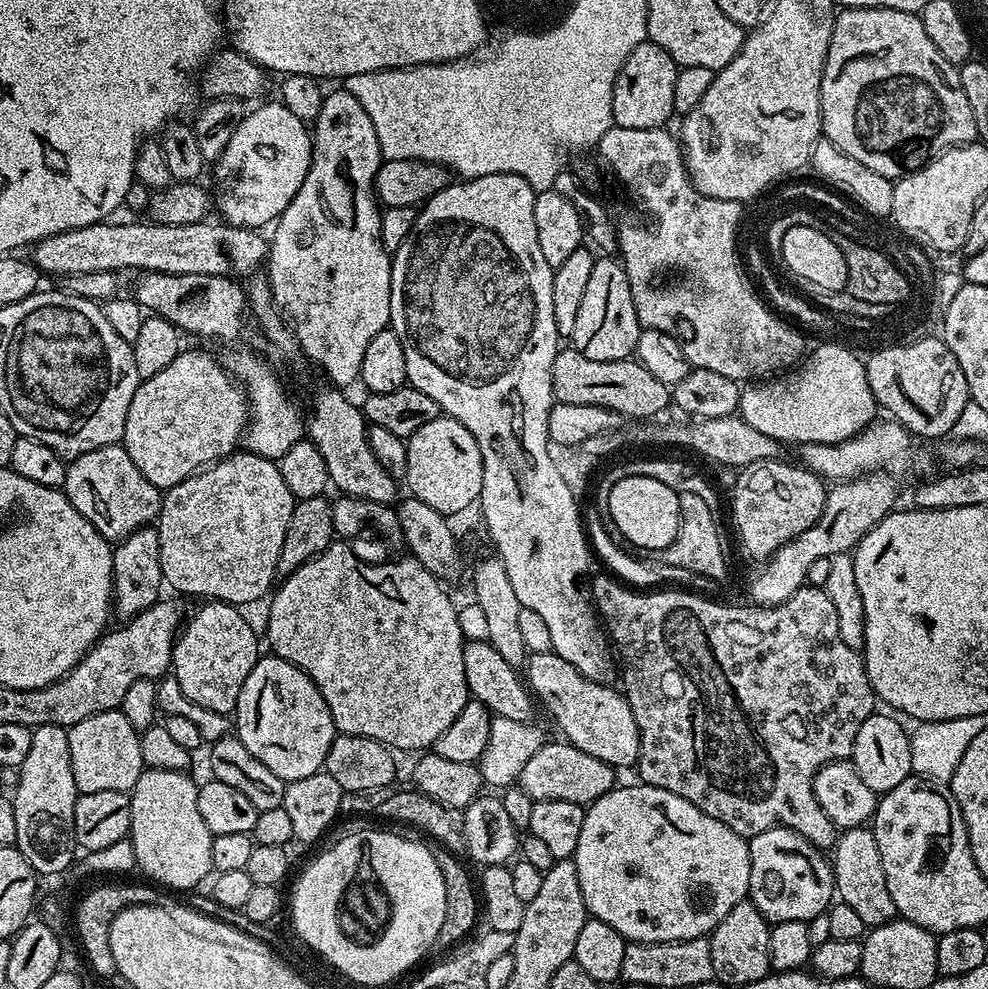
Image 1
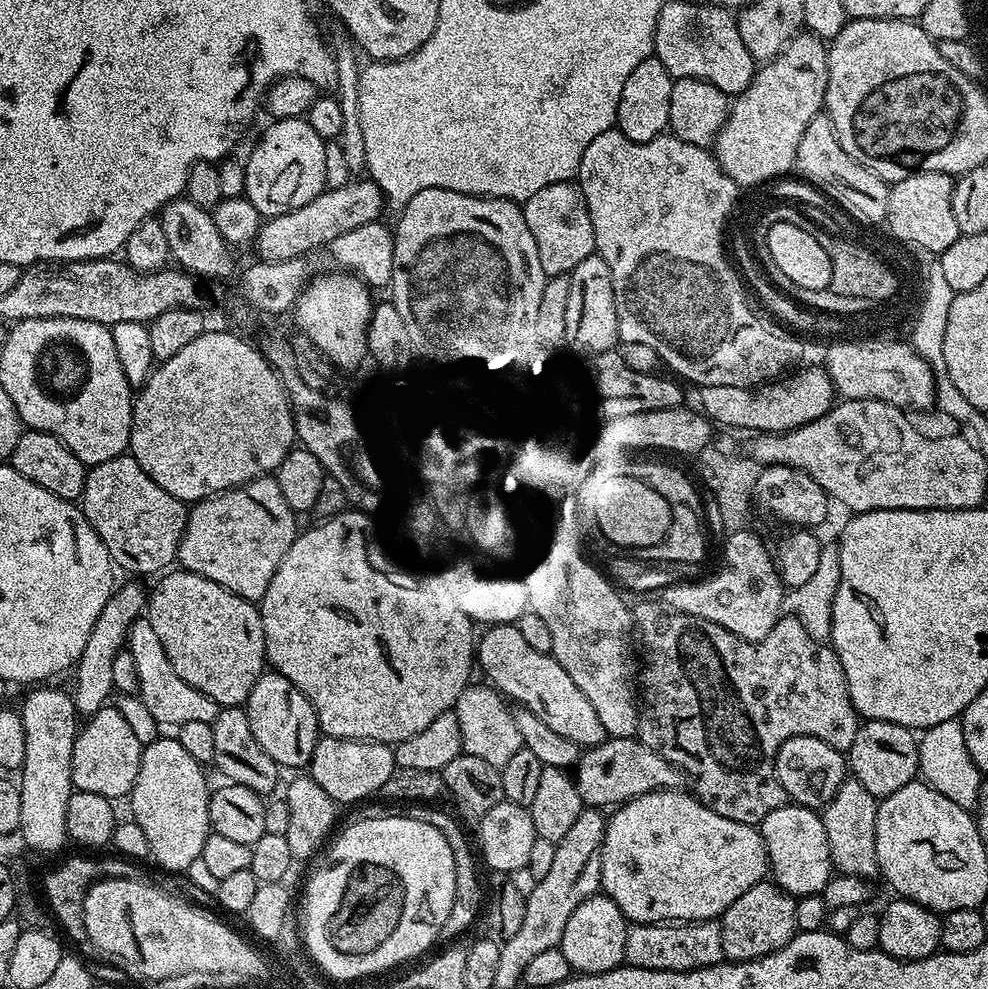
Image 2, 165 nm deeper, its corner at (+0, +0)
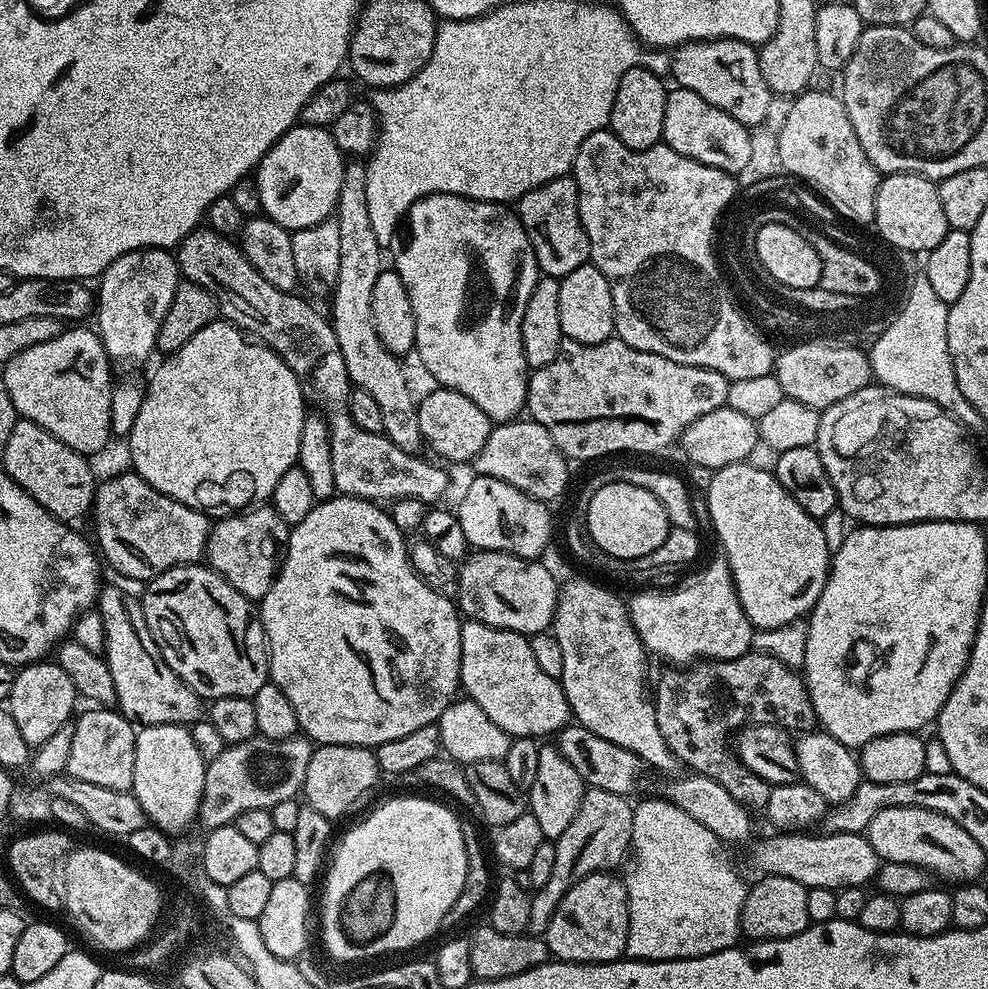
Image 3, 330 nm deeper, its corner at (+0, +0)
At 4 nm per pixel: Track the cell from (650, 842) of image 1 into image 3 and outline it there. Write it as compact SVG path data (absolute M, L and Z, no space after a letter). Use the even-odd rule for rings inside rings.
M784 830L780 836L768 836L765 840L757 839L756 864L761 873L770 876L781 876L782 878L794 878L794 882L802 882L804 888L830 888L839 890L841 888L858 888L868 886L876 879L876 871L882 863L880 855L870 846L867 835L859 832L830 832L819 834L820 836L804 836L800 830Z

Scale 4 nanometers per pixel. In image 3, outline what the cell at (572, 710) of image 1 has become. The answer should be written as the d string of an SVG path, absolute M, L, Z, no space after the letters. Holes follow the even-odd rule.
M469 619L461 623L460 633L460 687L463 695L477 703L486 717L500 726L506 735L511 738L551 737L569 723L570 709L564 686L535 664L529 637Z

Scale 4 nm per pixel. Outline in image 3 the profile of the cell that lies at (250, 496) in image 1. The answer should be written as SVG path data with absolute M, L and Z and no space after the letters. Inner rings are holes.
M252 506L225 516L228 516L225 520L211 525L206 549L207 567L226 578L226 582L247 600L258 602L276 578L278 557L287 545L290 525L271 506Z

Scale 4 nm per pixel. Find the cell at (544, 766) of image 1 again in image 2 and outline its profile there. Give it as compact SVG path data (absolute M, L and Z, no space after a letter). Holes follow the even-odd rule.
M605 739L603 744L589 747L581 755L574 768L574 781L585 805L607 809L607 804L619 806L628 801L661 790L676 790L681 787L682 773L666 757L647 748L639 739Z

